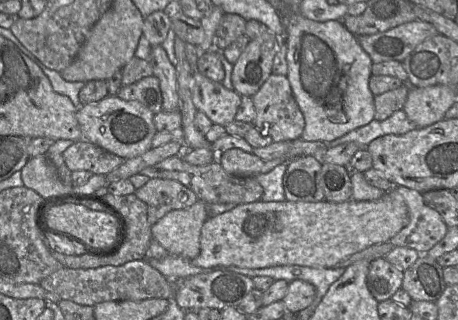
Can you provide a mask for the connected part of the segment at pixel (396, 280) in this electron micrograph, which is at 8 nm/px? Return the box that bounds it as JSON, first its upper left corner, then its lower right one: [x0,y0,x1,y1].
[366,257,404,302]

